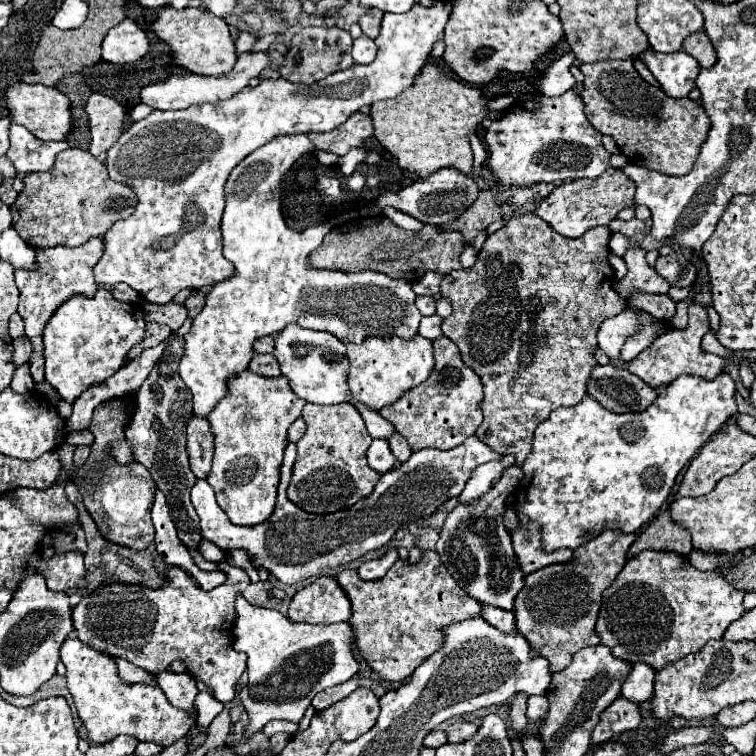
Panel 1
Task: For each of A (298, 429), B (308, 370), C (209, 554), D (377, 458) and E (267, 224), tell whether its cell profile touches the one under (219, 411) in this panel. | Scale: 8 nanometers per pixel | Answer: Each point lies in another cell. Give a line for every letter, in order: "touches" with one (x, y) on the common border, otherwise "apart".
A: touches (288, 427)
B: touches (291, 390)
C: apart
D: apart
E: touches (225, 390)

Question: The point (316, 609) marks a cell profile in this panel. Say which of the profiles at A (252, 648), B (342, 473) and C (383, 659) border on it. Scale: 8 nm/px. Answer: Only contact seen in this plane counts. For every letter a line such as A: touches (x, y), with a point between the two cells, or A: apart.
A: touches (314, 623)
B: apart
C: touches (347, 597)

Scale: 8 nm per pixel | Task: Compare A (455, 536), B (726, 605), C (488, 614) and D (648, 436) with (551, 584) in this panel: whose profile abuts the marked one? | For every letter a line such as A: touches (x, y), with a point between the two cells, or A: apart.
A: touches (517, 593)
B: touches (601, 601)
C: touches (514, 620)
D: touches (615, 529)

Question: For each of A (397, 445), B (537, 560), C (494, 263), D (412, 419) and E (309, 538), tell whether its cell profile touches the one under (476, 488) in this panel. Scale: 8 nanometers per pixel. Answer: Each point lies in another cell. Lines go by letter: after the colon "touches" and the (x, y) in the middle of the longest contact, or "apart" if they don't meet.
A: apart
B: apart
C: touches (511, 455)
D: apart
E: touches (474, 469)

